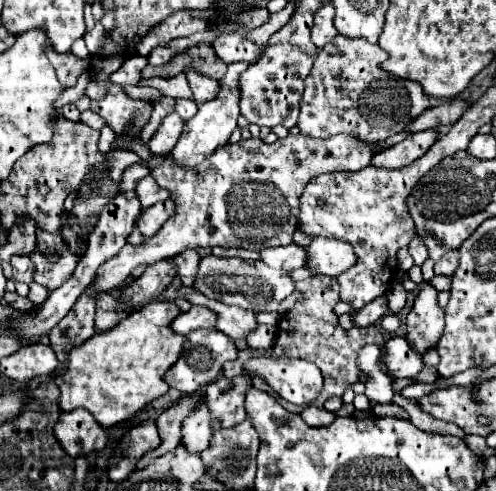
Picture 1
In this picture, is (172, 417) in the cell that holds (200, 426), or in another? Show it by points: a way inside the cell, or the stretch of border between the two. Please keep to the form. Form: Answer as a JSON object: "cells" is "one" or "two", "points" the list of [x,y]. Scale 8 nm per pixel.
{"cells":"two","points":[[180,445],[183,420],[189,415],[189,412],[191,410],[194,410],[194,407],[198,403],[200,403],[199,394]]}

